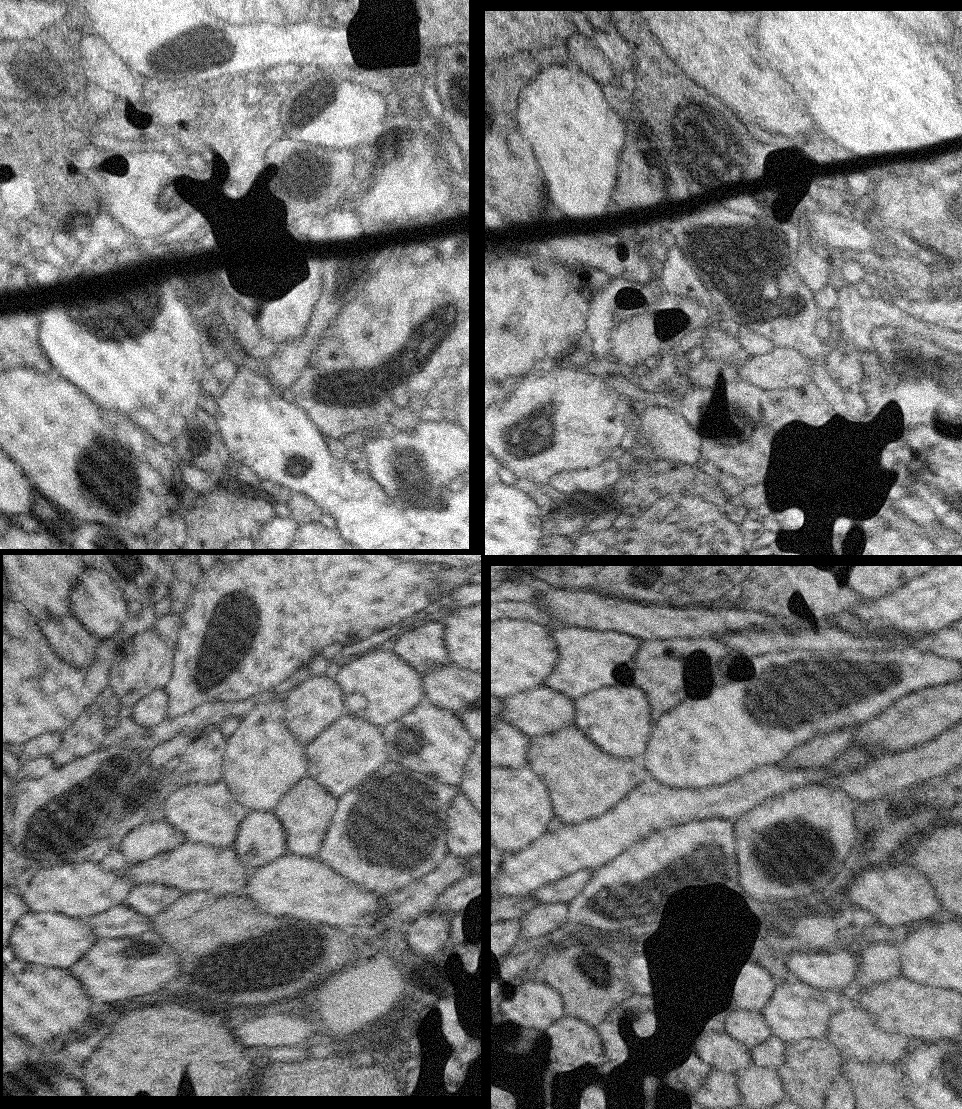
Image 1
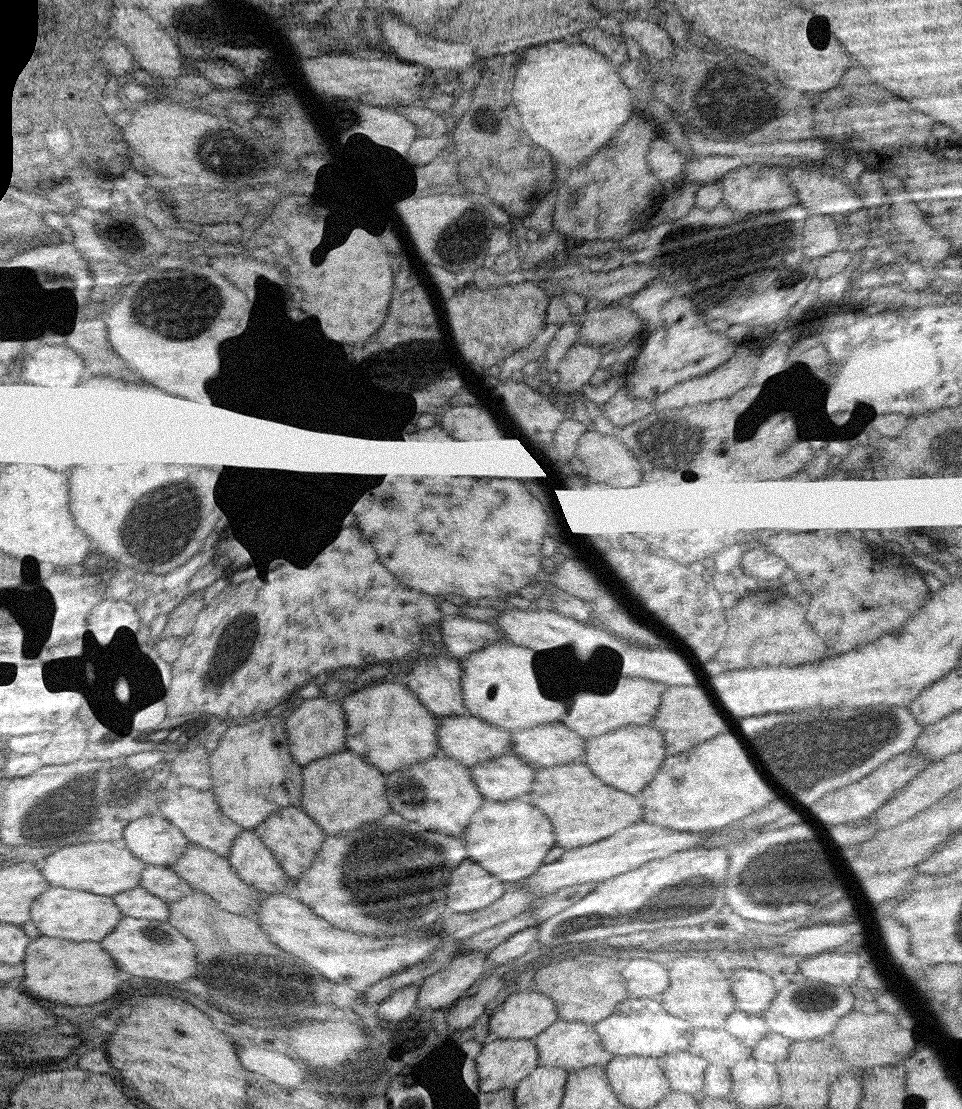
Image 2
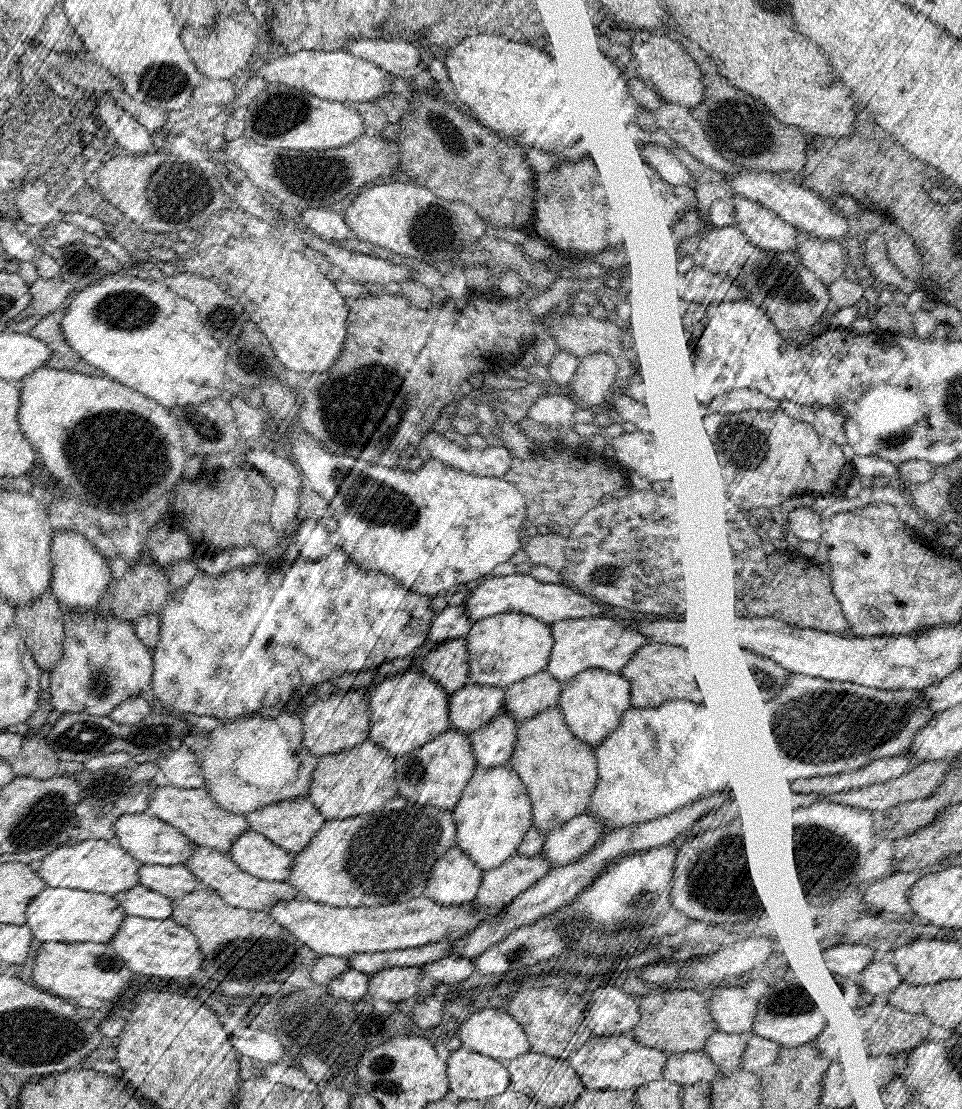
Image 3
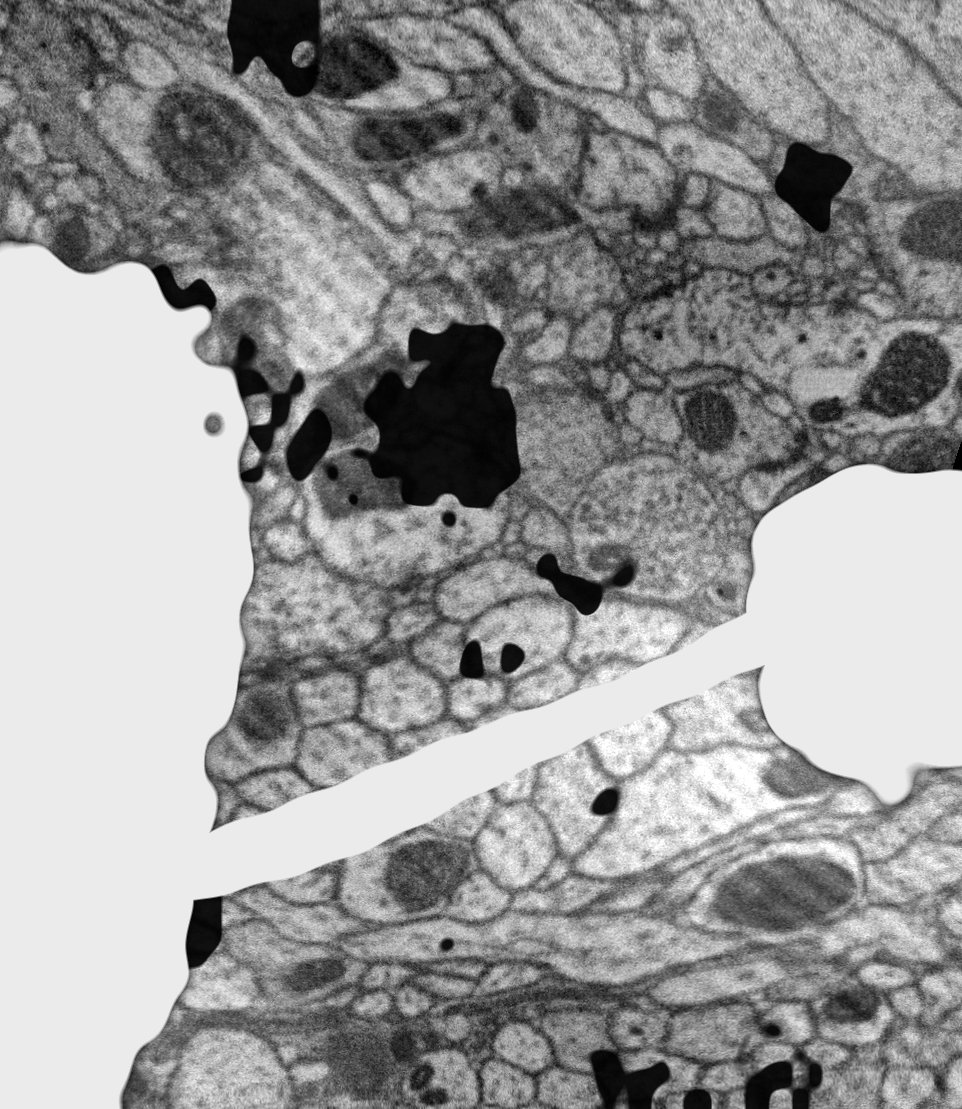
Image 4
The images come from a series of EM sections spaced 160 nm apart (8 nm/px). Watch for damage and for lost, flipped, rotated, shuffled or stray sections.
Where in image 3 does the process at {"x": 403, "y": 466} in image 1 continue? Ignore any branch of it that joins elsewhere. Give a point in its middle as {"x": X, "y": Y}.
{"x": 494, "y": 463}

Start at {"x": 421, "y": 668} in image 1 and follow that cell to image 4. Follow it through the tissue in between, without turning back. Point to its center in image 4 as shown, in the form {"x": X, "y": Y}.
{"x": 440, "y": 648}

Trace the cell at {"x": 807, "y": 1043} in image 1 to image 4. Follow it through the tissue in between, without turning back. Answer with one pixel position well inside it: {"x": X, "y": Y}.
{"x": 848, "y": 1098}

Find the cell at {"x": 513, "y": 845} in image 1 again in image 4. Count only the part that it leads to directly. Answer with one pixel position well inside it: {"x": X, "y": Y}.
{"x": 516, "y": 846}

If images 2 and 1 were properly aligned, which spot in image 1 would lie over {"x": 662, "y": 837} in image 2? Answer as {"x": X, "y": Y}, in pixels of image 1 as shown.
{"x": 661, "y": 805}

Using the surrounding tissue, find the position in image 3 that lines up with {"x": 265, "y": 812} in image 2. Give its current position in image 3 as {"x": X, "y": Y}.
{"x": 261, "y": 809}

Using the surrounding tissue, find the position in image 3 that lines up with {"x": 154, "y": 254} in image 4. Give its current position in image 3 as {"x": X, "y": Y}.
{"x": 150, "y": 276}

